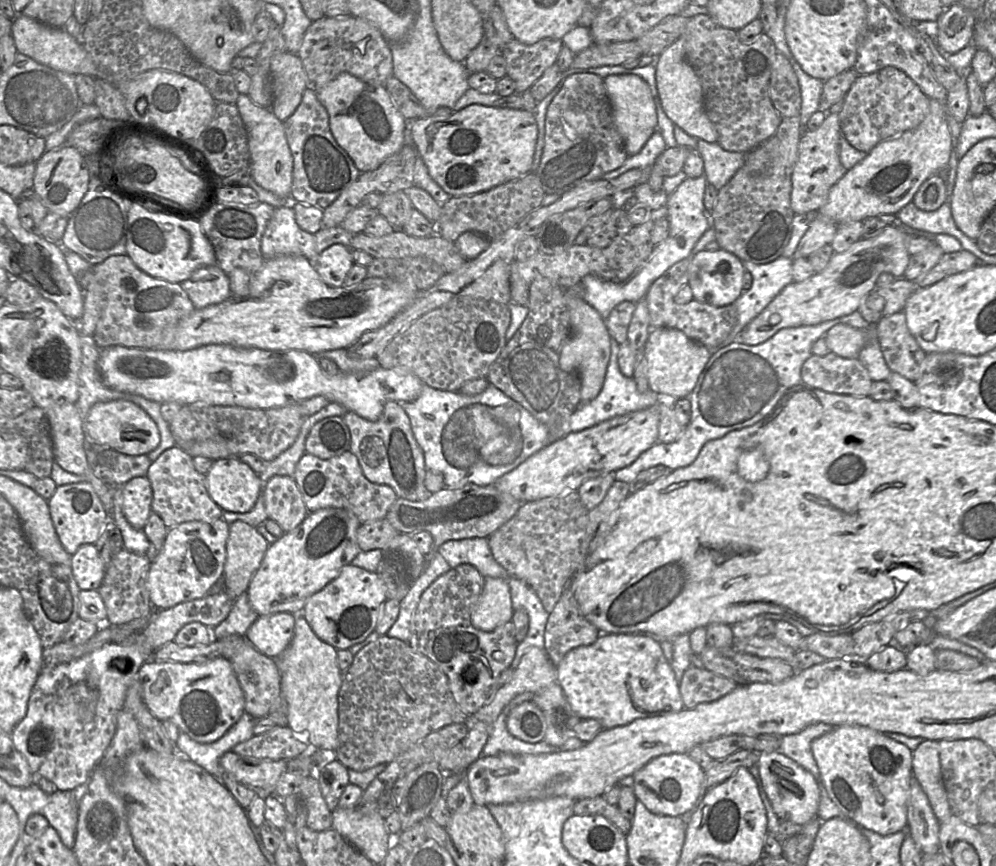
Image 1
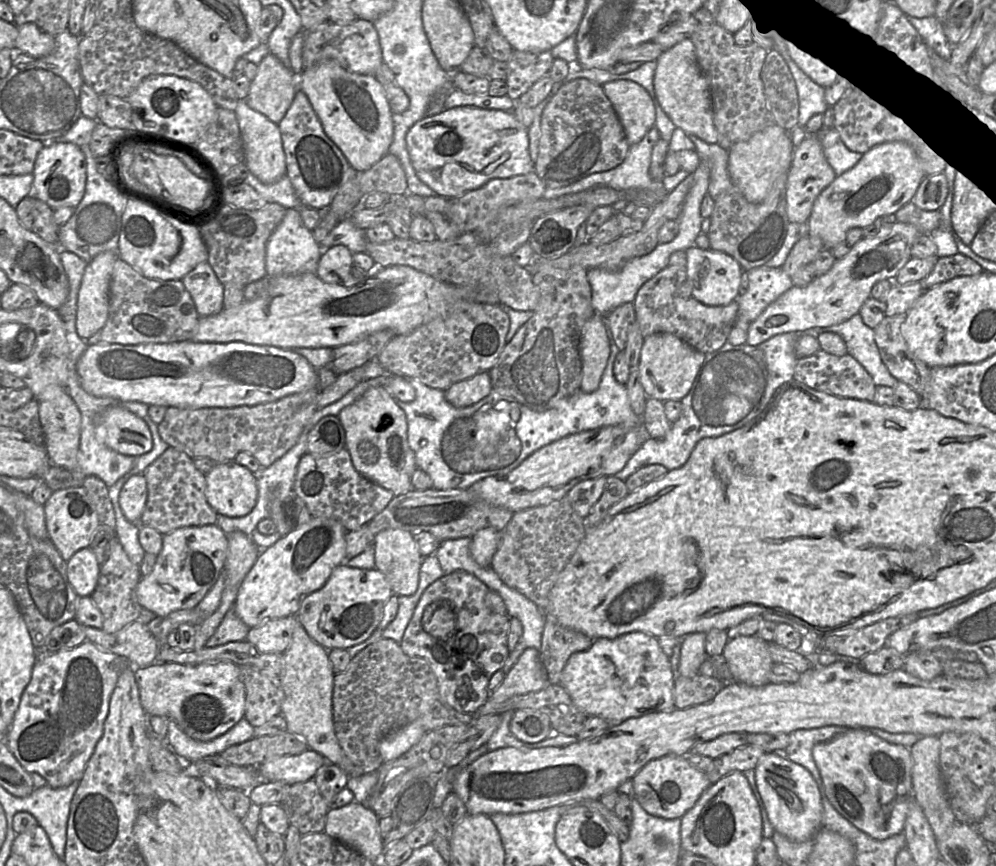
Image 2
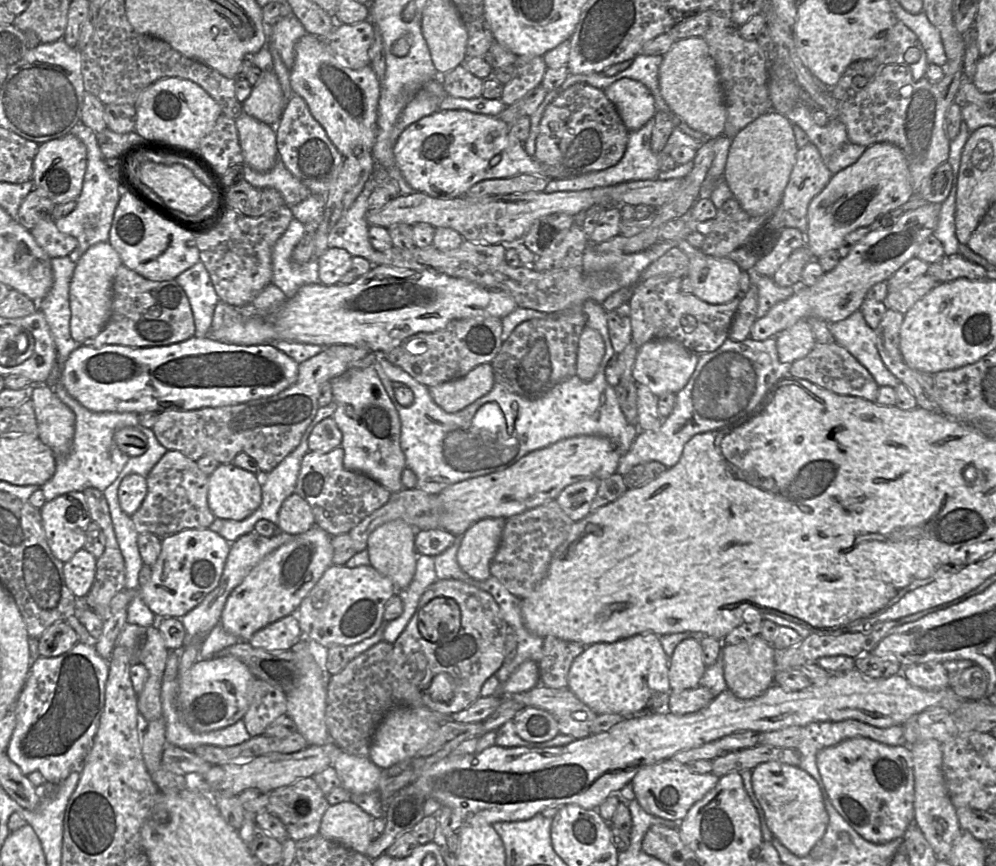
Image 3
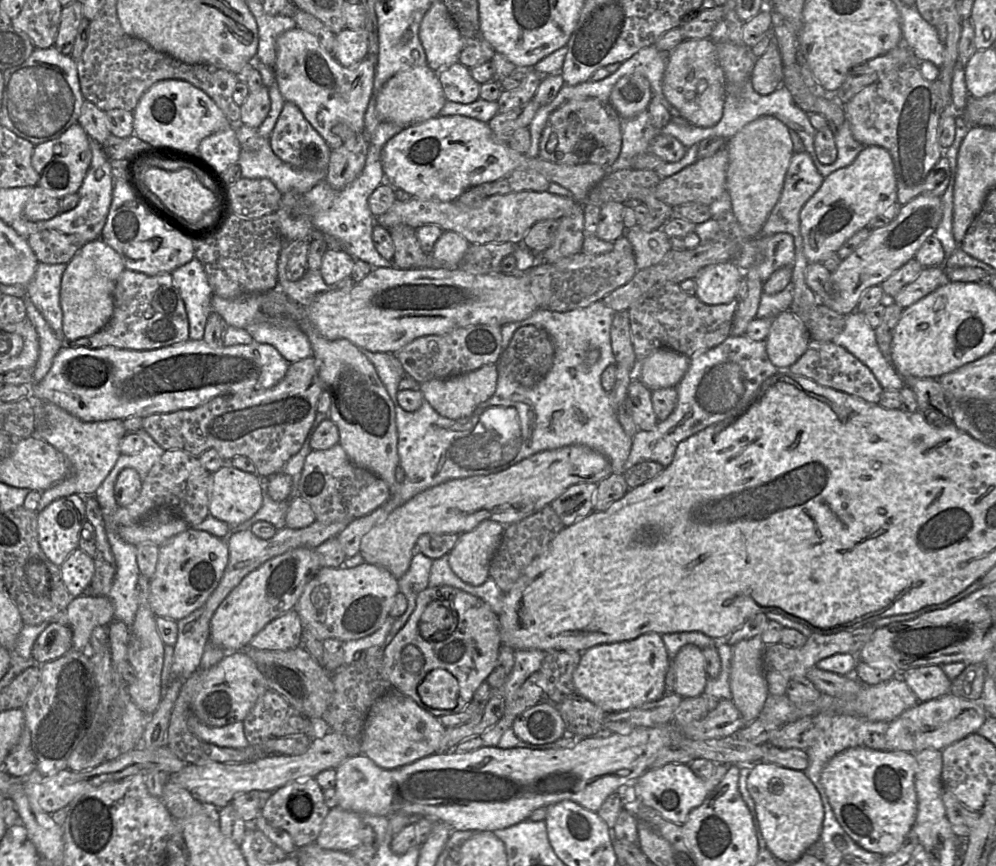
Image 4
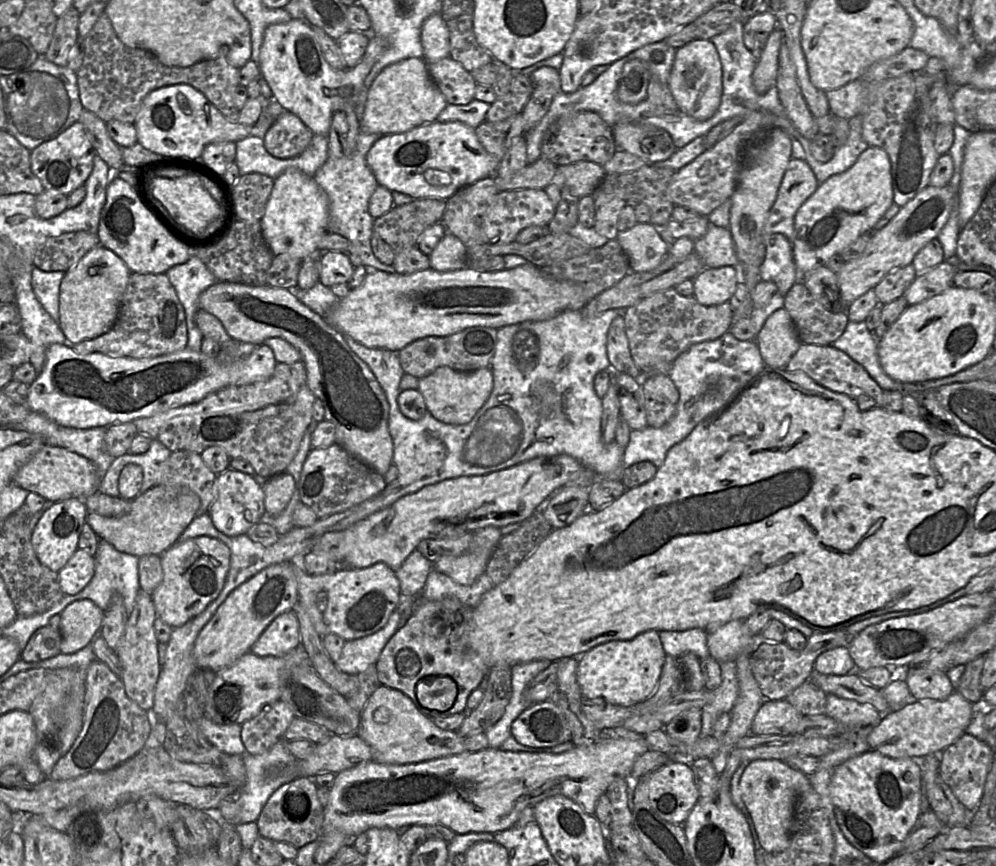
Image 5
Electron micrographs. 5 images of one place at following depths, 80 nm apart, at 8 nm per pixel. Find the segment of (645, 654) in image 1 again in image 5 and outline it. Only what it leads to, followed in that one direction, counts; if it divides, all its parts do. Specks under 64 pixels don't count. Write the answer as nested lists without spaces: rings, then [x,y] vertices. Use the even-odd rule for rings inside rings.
[[[648,630],[631,640],[615,640],[597,645],[578,657],[577,682],[582,696],[619,706],[632,706],[653,695],[666,653],[658,631]]]

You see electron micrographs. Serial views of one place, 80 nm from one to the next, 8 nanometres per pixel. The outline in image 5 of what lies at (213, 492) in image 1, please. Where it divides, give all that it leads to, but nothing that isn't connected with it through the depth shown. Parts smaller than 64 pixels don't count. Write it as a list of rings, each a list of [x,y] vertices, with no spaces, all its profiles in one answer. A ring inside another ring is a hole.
[[[231,468],[217,475],[216,495],[208,511],[217,530],[229,538],[247,534],[260,522],[264,513],[265,493],[263,487],[252,476]]]

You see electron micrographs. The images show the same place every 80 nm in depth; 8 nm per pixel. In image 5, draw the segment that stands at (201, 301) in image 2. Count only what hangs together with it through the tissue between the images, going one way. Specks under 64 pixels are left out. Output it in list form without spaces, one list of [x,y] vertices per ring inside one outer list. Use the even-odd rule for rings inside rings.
[[[192,255],[186,263],[170,268],[165,274],[175,288],[185,310],[188,333],[187,348],[200,352],[204,336],[196,326],[194,317],[200,309],[199,297],[201,293],[214,285],[217,280],[195,255]]]

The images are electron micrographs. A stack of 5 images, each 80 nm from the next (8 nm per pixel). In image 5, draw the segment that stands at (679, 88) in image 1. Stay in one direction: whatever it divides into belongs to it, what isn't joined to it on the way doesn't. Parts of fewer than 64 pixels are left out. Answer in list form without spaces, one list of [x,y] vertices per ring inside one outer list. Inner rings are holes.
[[[695,39],[677,48],[668,86],[678,109],[685,114],[704,121],[716,113],[722,98],[722,65],[711,40]]]

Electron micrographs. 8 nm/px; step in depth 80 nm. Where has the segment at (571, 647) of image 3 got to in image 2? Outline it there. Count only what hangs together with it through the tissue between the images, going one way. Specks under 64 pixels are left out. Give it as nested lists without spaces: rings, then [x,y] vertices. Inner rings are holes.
[[[547,616],[542,635],[540,659],[548,683],[560,684],[561,674],[569,657],[575,652],[588,650],[593,641],[582,632],[564,627],[554,617]]]

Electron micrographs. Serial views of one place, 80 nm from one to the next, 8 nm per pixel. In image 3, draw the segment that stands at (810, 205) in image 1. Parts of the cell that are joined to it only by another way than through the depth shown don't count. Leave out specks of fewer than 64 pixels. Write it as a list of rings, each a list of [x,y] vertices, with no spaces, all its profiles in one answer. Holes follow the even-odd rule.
[[[808,142],[807,145],[799,148],[796,152],[795,164],[778,206],[778,226],[780,228],[797,228],[805,234],[808,205],[824,189],[831,177],[832,173],[825,166],[818,148],[813,143]]]

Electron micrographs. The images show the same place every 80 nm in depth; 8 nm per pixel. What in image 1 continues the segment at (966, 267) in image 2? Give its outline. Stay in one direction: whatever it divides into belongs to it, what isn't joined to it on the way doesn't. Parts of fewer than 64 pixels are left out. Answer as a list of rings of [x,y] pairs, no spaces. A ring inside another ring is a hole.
[[[965,249],[943,253],[938,262],[925,274],[917,277],[914,282],[919,287],[927,287],[946,276],[966,271],[978,263],[980,263],[980,260]]]

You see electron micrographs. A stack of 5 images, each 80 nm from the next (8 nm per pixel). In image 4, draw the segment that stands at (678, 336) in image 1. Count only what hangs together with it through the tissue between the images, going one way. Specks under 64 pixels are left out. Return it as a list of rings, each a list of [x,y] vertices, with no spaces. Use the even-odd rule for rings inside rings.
[[[661,348],[637,365],[636,379],[649,390],[675,387],[689,368],[690,357]]]

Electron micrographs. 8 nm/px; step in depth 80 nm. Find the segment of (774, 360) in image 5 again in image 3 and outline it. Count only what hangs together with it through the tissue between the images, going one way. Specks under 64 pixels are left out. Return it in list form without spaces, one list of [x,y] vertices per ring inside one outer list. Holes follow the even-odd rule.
[[[805,319],[773,336],[781,363],[792,364],[804,358],[816,345],[816,339]]]

